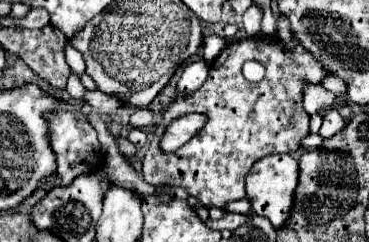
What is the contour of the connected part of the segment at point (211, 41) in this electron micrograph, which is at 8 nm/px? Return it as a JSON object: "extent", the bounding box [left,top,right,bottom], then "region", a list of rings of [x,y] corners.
{"extent":[203,35,225,63],"region":[[[205,35],[203,37],[203,57],[205,57],[205,61],[211,63],[221,53],[223,47],[225,47],[223,37],[219,37],[219,35]]]}

